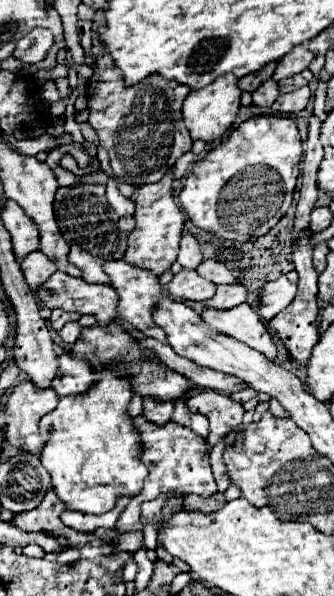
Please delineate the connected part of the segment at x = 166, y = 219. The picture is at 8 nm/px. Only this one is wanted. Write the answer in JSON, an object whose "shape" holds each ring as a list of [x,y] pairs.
{"shape":[[[170,169],[162,177],[162,181],[152,183],[152,185],[142,185],[136,189],[136,195],[134,195],[136,227],[128,235],[128,251],[126,251],[124,259],[126,259],[126,263],[130,263],[134,267],[152,271],[154,275],[166,273],[170,269],[170,265],[176,261],[182,227],[184,227],[184,217],[172,195],[172,183],[174,183],[174,171]]]}

